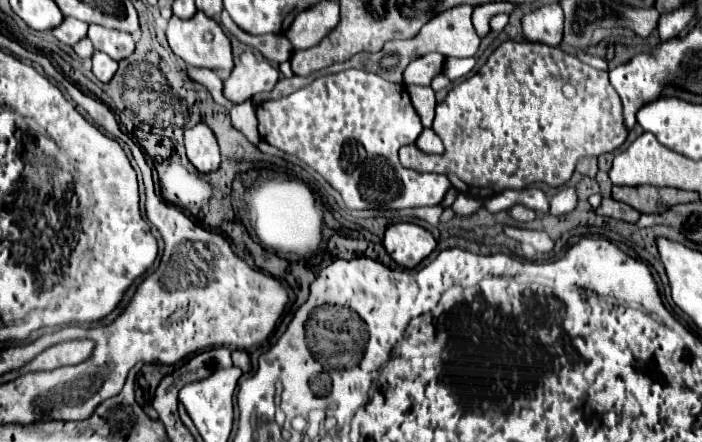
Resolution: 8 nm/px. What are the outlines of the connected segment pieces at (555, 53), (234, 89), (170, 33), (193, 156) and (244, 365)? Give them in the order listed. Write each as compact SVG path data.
M504 41L476 75L456 85L446 99L436 105L432 129L442 139L444 153L432 157L408 145L400 149L400 163L414 171L442 173L458 193L480 197L482 201L504 189L524 189L532 183L546 183L550 187L566 185L580 157L610 153L628 137L620 97L612 89L606 71L592 69L558 47L520 41Z
M248 49L234 61L232 73L228 79L224 79L222 93L232 103L244 103L256 93L270 91L276 85L278 77L280 73L270 61Z
M200 11L192 19L186 19L186 21L172 17L166 29L166 37L168 37L170 49L192 67L208 67L208 69L224 69L224 71L232 69L230 39L226 37L226 33L216 21L208 19Z
M198 123L196 127L188 129L184 133L184 139L186 139L186 155L200 173L206 175L220 167L218 143L214 133L206 125Z
M232 351L232 361L236 367L240 367L244 373L250 371L250 357L246 351Z

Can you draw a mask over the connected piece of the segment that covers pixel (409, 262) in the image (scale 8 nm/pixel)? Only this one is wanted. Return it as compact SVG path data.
M396 223L386 229L384 247L398 265L412 269L434 251L436 241L430 231L414 223Z

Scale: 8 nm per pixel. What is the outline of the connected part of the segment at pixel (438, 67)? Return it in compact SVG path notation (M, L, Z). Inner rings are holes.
M429 53L411 61L403 73L404 84L429 86L436 74L442 72L444 56L439 53Z

